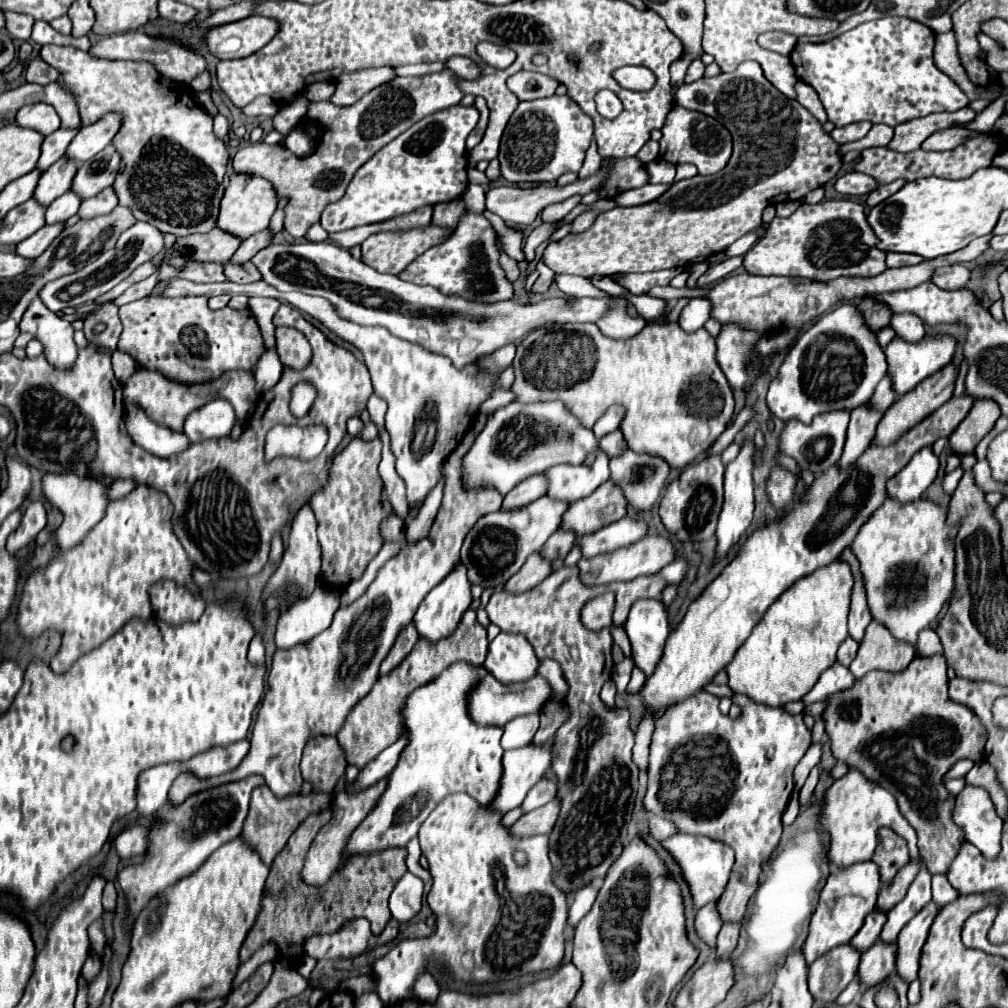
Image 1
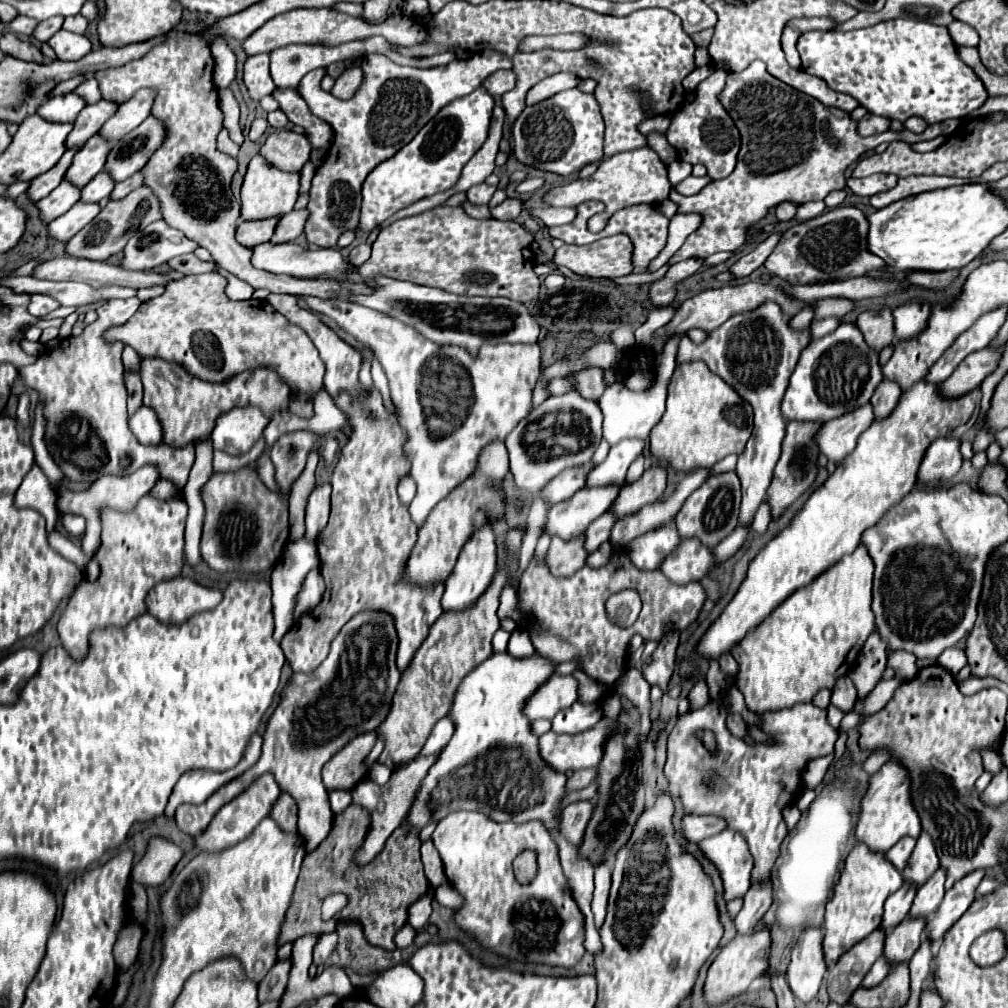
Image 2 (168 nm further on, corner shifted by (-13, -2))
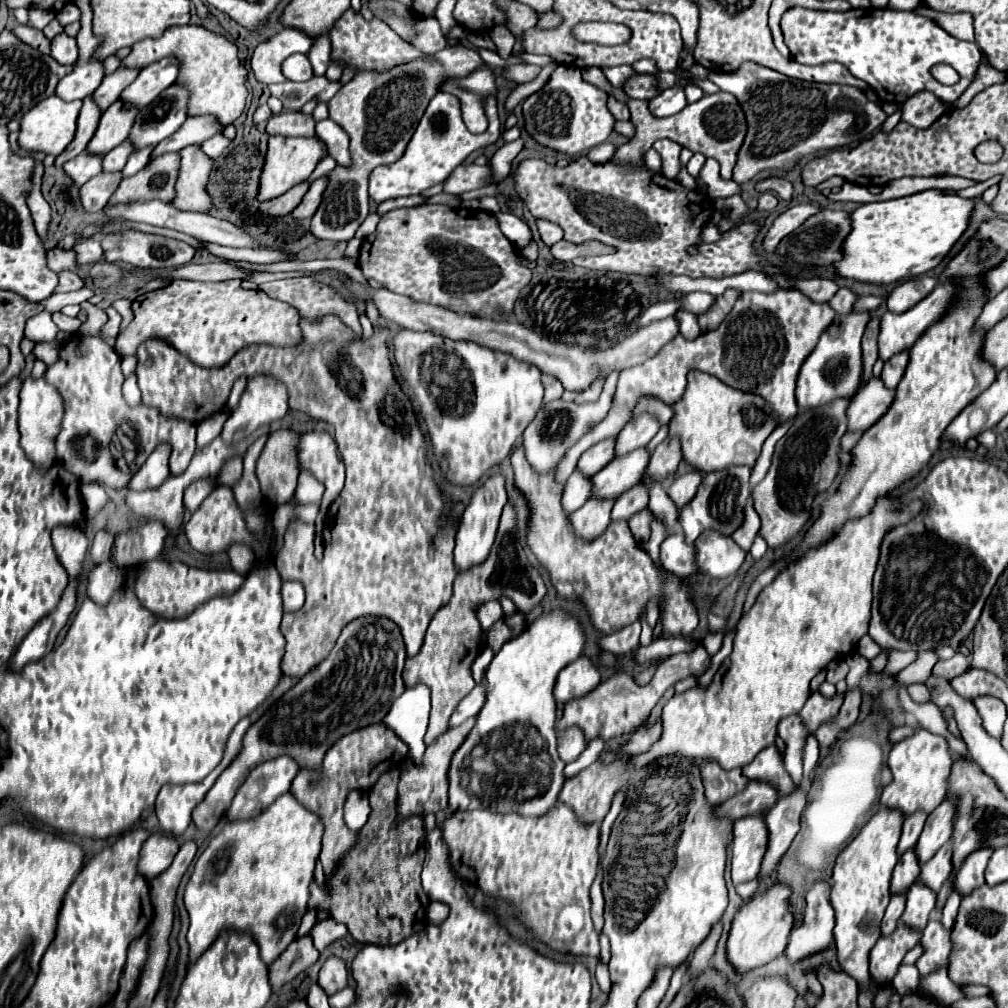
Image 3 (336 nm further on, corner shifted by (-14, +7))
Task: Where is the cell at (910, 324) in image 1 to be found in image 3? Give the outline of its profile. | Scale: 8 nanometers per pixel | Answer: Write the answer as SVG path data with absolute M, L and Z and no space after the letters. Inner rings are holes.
M931 276L909 278L893 288L891 296L887 298L887 308L893 314L903 314L909 308L913 308L917 302L921 302L935 286L937 286L937 280Z

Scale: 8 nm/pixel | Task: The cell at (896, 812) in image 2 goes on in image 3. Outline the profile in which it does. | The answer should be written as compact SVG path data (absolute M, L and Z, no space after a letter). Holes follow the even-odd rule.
M919 728L913 736L897 742L889 754L889 768L893 774L893 782L883 788L881 806L899 808L903 814L911 814L911 810L933 812L947 796L951 766L953 756L949 752L947 740L943 736L935 736Z

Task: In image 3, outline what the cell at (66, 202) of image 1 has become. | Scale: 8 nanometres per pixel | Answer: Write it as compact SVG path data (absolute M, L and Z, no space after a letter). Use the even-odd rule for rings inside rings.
M123 140L119 146L115 146L111 152L105 154L105 158L103 158L103 170L105 172L121 172L131 152L133 152L131 140Z

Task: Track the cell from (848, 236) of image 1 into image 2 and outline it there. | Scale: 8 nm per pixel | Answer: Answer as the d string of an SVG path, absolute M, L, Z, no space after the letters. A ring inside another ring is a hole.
M836 207L810 221L792 225L780 237L764 267L788 285L812 285L832 279L862 277L886 269L882 257L868 249L868 217L856 207Z

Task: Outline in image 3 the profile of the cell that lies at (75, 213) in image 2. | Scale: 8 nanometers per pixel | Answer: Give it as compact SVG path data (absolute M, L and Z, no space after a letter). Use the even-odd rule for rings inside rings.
M99 172L81 186L81 202L87 212L101 212L123 180L121 172Z

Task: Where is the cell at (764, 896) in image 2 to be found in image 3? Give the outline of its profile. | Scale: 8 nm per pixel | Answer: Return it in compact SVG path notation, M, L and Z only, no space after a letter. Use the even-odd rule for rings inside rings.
M797 786L793 792L785 794L769 812L767 812L767 828L769 828L769 850L763 858L763 870L761 876L767 876L773 872L781 856L791 846L793 838L799 832L801 812L807 804L807 788Z

